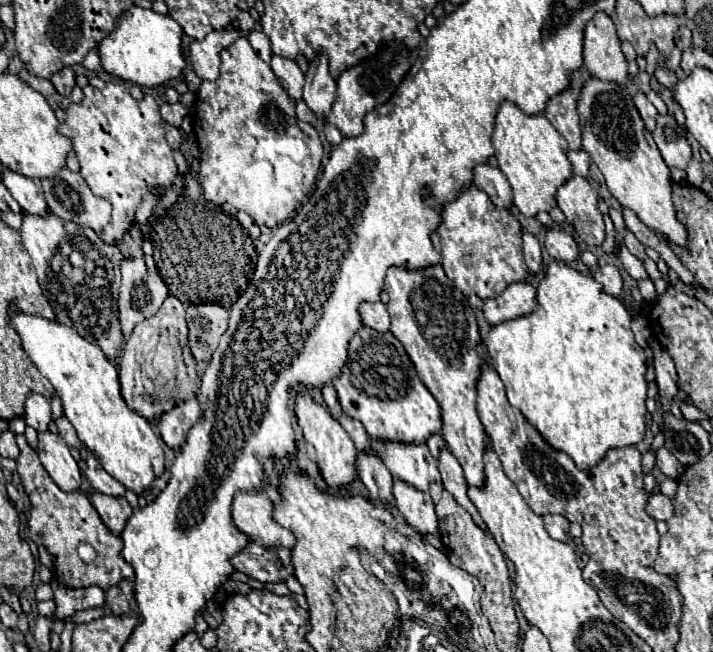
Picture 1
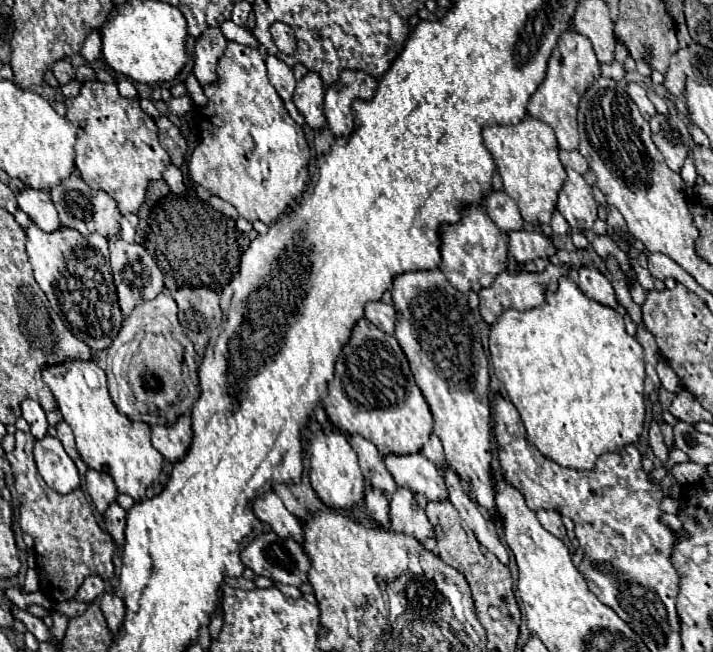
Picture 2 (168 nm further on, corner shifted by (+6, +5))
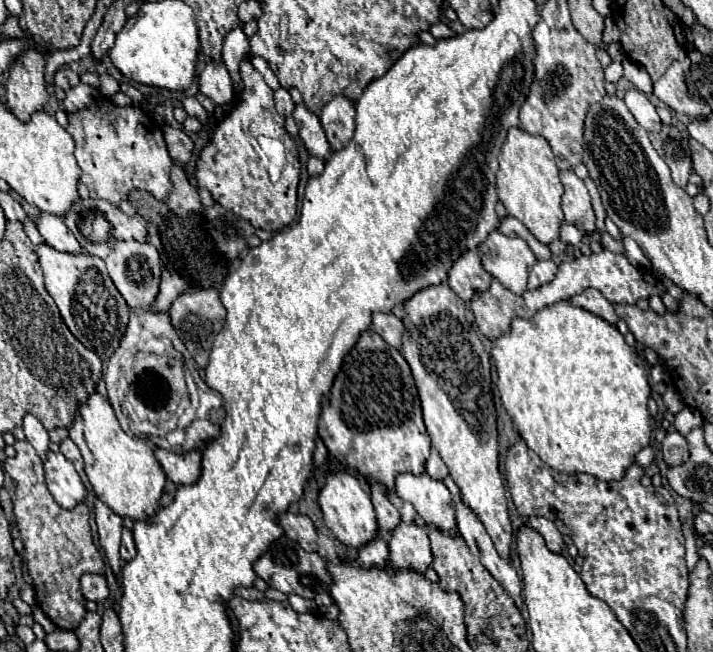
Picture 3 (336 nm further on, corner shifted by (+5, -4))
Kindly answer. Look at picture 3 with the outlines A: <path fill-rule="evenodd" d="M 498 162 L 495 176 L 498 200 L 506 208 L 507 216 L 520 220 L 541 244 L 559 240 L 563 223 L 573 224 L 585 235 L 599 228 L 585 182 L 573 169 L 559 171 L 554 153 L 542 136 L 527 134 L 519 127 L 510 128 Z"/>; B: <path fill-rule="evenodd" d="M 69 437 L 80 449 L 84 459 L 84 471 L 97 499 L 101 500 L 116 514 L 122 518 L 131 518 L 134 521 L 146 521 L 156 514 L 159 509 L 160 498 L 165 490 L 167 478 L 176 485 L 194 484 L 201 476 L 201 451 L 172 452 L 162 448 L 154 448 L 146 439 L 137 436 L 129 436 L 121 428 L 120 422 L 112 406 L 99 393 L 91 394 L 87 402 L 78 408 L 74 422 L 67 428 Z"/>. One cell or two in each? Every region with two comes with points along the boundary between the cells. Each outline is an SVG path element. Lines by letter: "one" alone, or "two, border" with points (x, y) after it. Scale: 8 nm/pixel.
A: two, border (559, 171), (558, 176), (563, 187), (560, 207), (565, 222)
B: two, border (154, 448), (152, 450), (154, 456), (167, 477)

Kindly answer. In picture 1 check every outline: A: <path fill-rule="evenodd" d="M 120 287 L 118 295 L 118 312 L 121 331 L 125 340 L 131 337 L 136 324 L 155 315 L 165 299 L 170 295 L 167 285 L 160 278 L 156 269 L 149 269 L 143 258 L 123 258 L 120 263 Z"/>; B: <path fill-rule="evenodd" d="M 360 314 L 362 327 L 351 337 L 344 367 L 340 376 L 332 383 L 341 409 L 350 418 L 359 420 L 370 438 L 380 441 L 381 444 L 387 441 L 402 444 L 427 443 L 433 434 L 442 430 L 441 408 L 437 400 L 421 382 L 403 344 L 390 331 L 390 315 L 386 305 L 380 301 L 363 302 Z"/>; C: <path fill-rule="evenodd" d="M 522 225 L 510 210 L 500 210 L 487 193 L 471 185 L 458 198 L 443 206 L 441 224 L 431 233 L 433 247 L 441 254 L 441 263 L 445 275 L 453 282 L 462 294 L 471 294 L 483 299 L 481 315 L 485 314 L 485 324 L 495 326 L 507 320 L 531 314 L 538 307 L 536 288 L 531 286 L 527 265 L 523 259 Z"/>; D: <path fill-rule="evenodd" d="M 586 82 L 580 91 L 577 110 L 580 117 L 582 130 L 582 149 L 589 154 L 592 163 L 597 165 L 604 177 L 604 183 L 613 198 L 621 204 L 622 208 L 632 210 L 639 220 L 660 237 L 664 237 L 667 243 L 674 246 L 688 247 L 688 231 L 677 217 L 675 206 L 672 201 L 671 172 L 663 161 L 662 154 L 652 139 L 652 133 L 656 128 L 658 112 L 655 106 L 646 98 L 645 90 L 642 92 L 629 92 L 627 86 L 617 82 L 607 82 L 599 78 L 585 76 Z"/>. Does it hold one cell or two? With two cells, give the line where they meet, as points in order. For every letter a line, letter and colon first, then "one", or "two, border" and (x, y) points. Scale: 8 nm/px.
A: one
B: two, border (362, 325), (368, 325), (378, 331), (389, 331)
C: two, border (527, 280), (513, 281), (500, 293), (484, 301)
D: two, border (632, 94), (631, 99), (634, 106), (642, 122), (651, 133)

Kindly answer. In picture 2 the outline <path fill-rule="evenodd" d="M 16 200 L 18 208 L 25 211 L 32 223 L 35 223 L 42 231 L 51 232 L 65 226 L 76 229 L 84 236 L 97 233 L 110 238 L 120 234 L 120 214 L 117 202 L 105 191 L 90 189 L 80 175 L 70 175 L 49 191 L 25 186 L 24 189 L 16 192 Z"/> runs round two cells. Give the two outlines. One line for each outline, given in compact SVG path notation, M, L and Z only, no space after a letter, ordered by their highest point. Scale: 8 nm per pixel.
M70 175L58 185L53 186L48 193L53 205L57 208L62 226L76 229L78 233L84 236L97 233L110 238L120 234L120 214L118 213L117 202L109 197L105 191L90 189L80 175Z
M25 186L24 189L16 192L16 200L18 208L25 211L32 223L35 223L42 231L51 232L62 226L57 208L53 205L48 191Z

